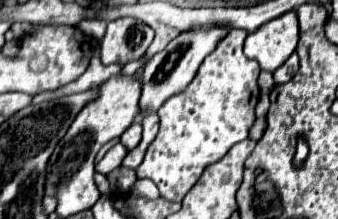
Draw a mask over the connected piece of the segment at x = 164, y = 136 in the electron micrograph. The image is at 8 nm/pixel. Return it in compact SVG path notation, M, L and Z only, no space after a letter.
M233 29L219 47L205 57L187 89L173 95L157 111L161 129L135 173L137 179L151 179L167 201L183 201L203 171L223 159L235 143L249 135L259 101L257 77L261 69L259 63L243 55L245 37L247 33L243 29Z

